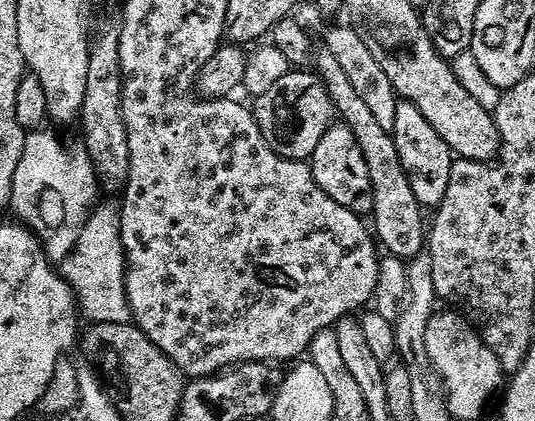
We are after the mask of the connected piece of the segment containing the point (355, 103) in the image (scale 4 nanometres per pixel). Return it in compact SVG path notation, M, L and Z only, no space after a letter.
M325 45L313 52L312 67L324 89L328 89L330 104L334 106L337 118L348 129L352 129L352 137L356 137L356 145L360 145L360 153L364 153L364 165L368 165L368 181L372 181L372 231L381 250L407 261L413 259L424 247L424 208L416 201L412 185L408 185L404 165L400 165L400 153L396 153L393 134L378 124L368 104L356 94L352 81L348 81L340 61L332 57Z

